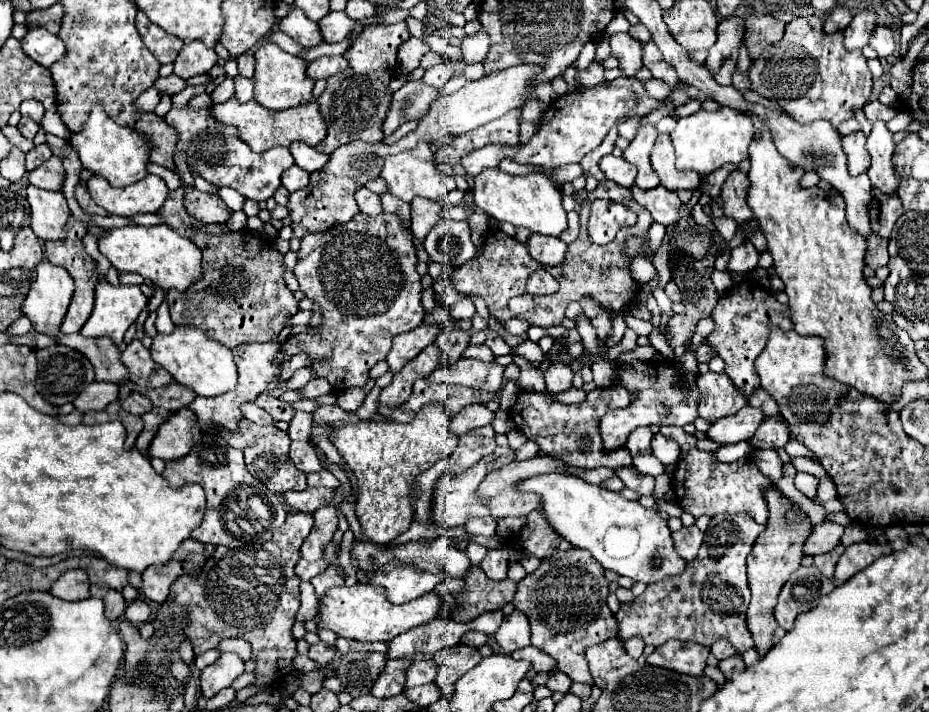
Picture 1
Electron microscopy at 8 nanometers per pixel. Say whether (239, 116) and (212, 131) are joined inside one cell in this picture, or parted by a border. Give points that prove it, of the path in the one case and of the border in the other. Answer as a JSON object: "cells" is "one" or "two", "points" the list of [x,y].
{"cells":"two","points":[[210,109],[215,121],[223,125],[235,126],[239,139],[247,143],[258,154],[278,146],[289,148]]}

